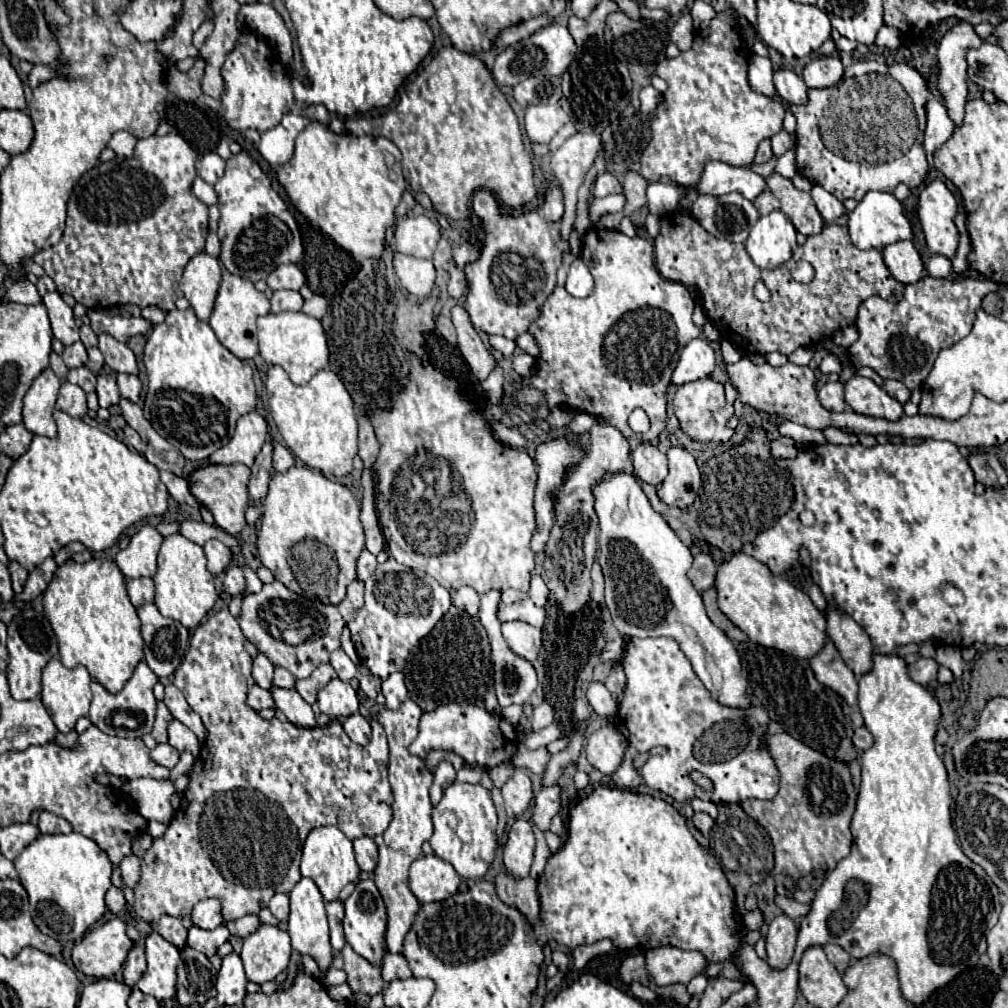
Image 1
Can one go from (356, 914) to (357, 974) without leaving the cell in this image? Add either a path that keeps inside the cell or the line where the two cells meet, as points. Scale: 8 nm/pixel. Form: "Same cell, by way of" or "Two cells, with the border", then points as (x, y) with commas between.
Two cells, with the border (346, 944), (350, 945), (358, 955), (364, 957), (372, 965), (380, 965)

